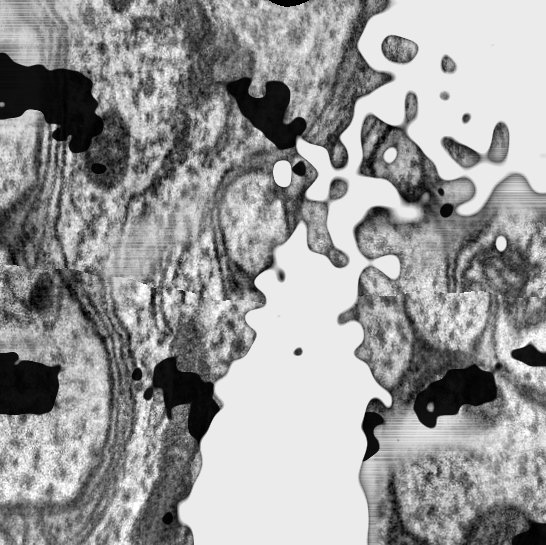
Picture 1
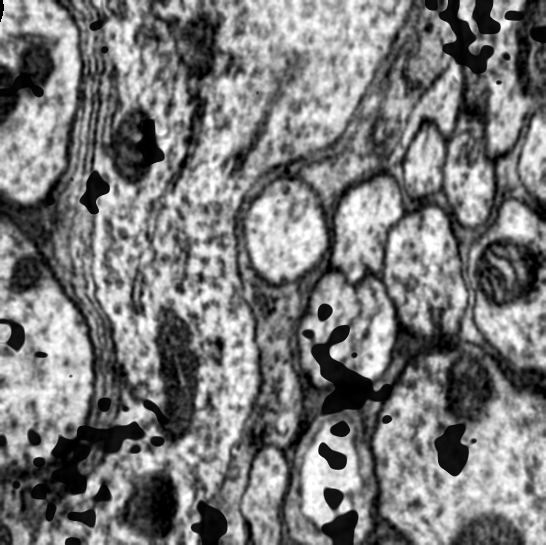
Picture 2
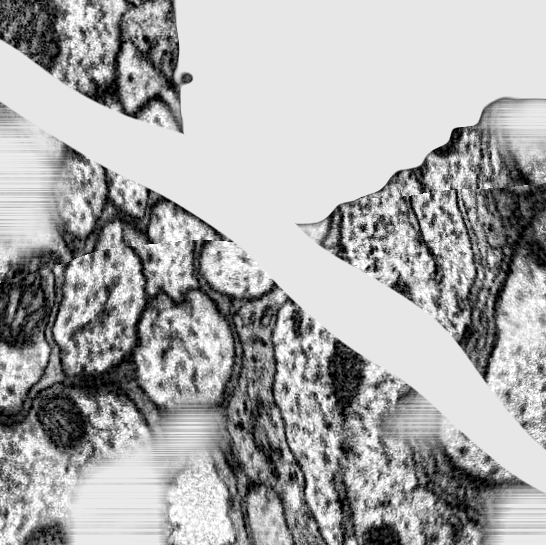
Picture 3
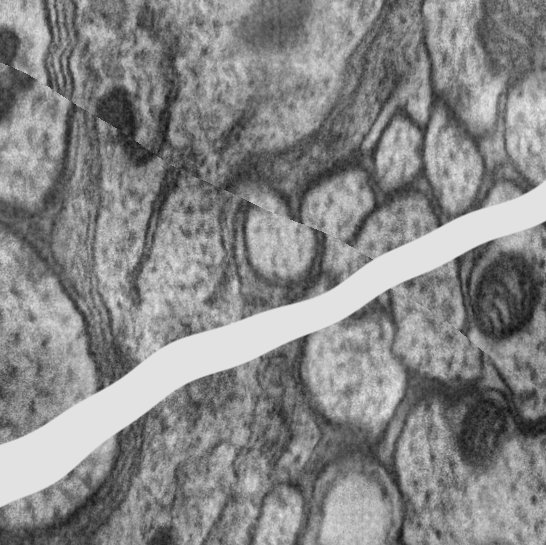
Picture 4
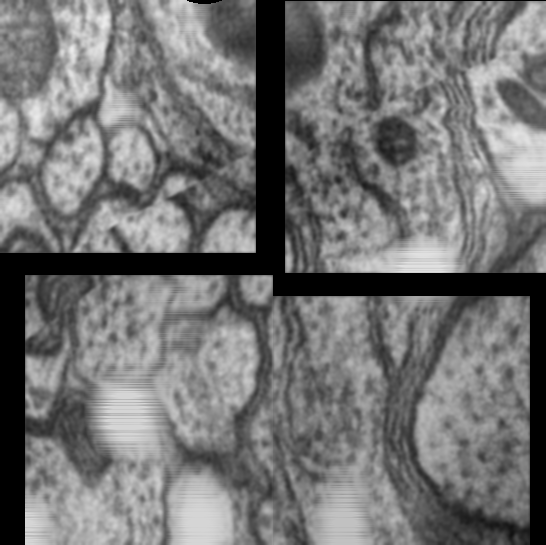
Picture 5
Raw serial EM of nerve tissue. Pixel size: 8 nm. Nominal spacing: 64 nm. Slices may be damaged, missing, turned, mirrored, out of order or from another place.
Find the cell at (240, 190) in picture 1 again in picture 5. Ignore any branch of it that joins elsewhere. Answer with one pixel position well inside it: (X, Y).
(232, 248)

